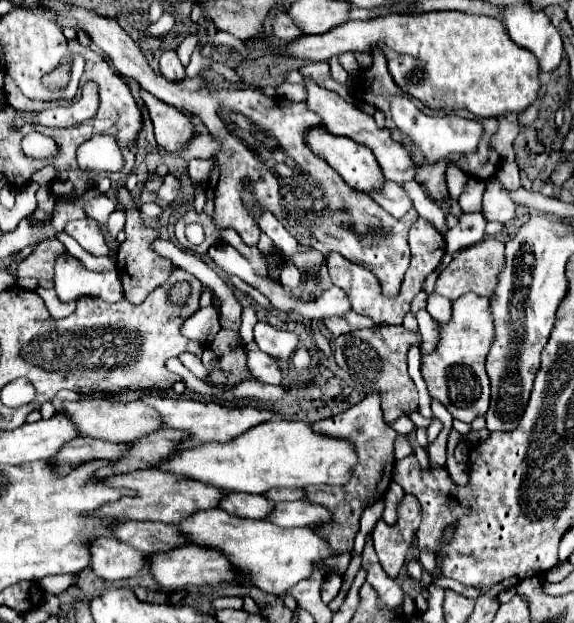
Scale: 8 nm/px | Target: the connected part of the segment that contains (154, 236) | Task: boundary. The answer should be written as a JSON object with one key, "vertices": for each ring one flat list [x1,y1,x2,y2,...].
{"vertices":[[118,189,118,201,124,205,124,211,126,211,126,227,124,227,124,233,126,233,126,241,120,243,120,249,118,249,118,255,116,255,116,271,120,275,120,281,122,281,122,287,124,287,124,297,132,303,140,303,144,301,156,287,164,285,174,269,172,261,158,255,154,249,152,249,152,243,160,239,160,231,154,229,152,225,148,225,142,217,140,217,140,211,132,199,132,195,128,193,128,189]]}

